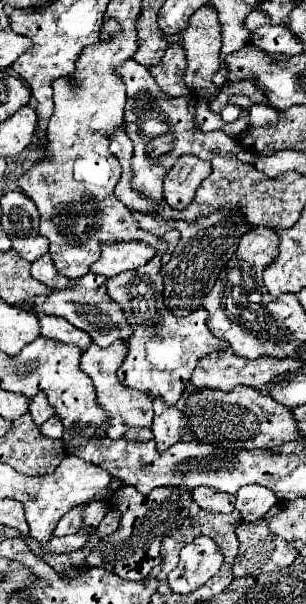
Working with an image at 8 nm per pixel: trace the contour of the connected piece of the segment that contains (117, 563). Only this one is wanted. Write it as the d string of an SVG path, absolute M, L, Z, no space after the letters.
M121 486L113 494L115 506L121 510L121 524L119 530L109 534L107 538L99 540L99 546L91 550L85 564L87 566L101 566L105 570L115 572L125 580L143 580L149 572L159 564L159 546L165 536L173 534L183 526L189 516L193 498L193 490L187 488L155 488L149 494L139 494L131 486Z

